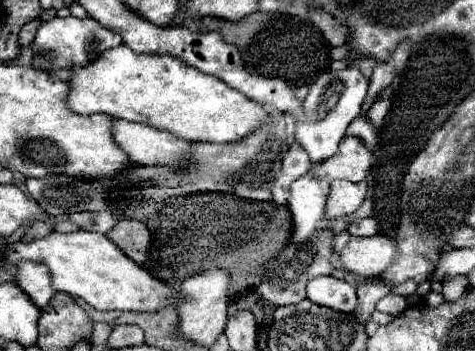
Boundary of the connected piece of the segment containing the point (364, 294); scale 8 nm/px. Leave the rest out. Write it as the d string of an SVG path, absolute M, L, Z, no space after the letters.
M367 280L365 286L361 286L361 288L357 290L359 304L357 304L357 308L355 308L353 314L355 314L363 324L367 324L369 318L371 318L371 314L373 314L373 310L375 310L377 300L381 300L381 298L383 298L385 294L389 294L389 292L391 292L391 284Z

